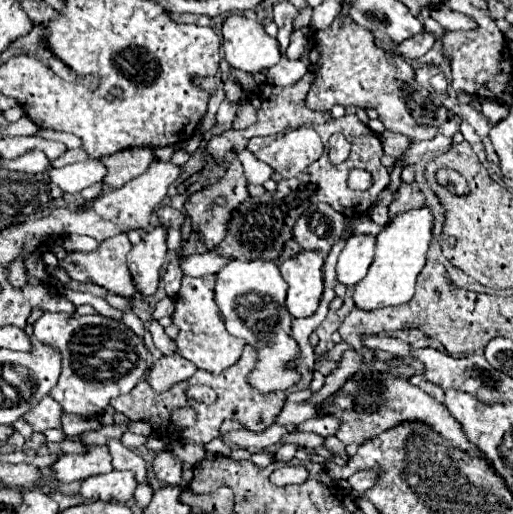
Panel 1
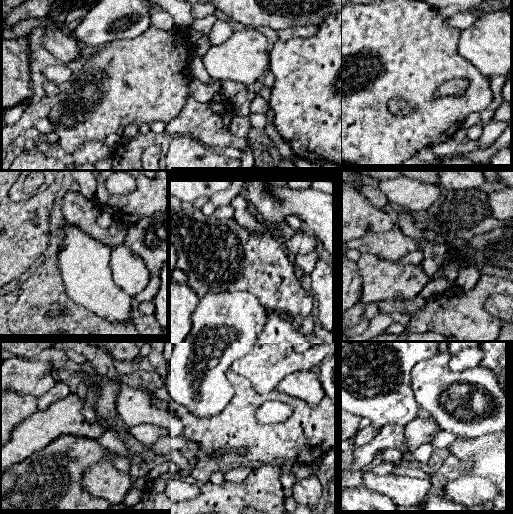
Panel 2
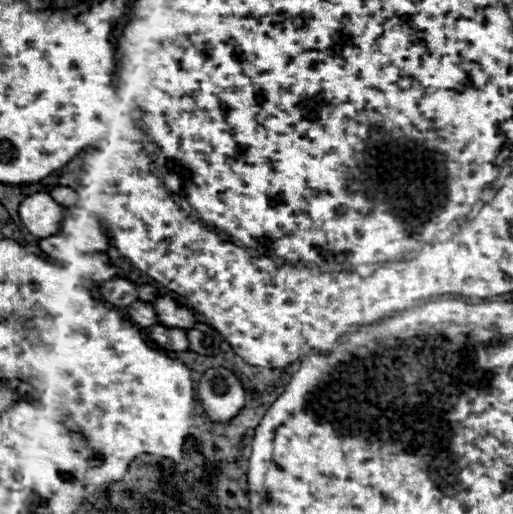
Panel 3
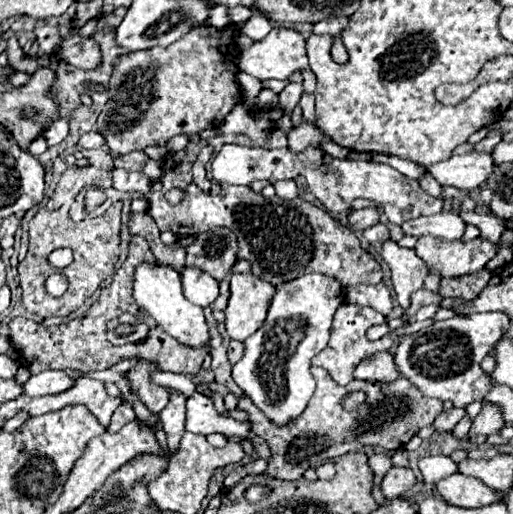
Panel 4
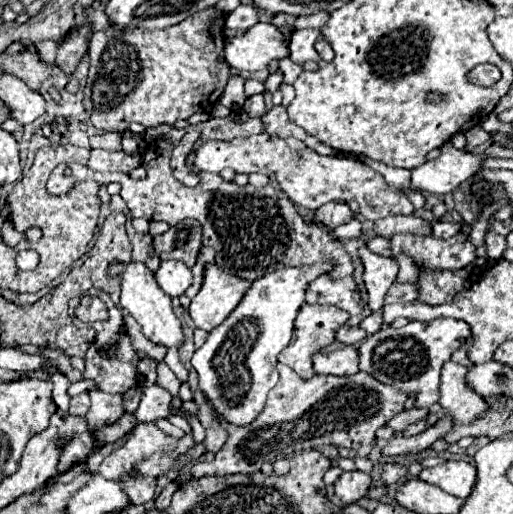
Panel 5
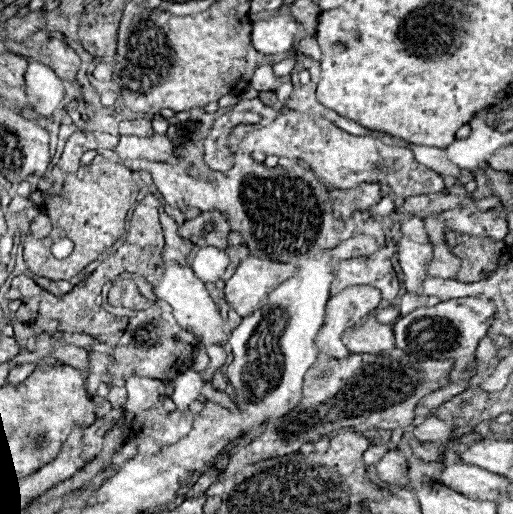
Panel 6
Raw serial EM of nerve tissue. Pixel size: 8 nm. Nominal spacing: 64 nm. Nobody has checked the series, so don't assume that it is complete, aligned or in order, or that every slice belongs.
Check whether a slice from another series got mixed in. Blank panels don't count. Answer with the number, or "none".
3

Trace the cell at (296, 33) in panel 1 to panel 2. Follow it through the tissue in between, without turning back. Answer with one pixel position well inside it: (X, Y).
(196, 67)

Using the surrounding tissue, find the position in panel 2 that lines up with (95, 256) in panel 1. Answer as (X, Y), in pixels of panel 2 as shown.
(390, 272)

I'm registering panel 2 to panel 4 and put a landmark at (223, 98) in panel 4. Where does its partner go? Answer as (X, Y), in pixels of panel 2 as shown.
(180, 95)

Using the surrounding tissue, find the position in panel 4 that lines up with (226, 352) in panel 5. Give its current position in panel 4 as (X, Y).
(263, 362)

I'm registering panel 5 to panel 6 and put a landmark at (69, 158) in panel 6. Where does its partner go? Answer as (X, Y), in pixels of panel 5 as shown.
(39, 171)

